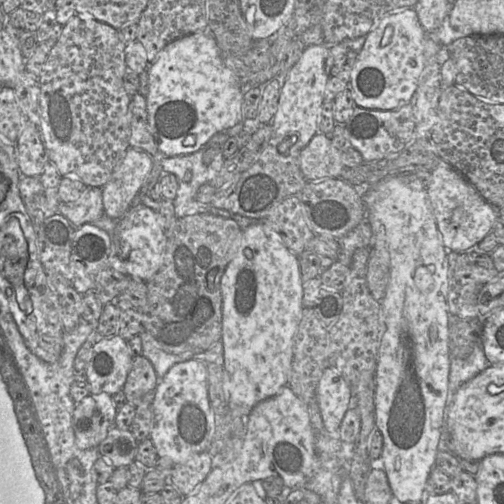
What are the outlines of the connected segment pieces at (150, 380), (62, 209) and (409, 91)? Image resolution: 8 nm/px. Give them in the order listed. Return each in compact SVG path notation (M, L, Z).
M140 355L133 358L131 369L122 389L126 403L137 407L148 392L155 390L159 380L153 365L146 357Z
M88 188L77 201L61 203L58 207L58 213L66 217L75 228L98 221L106 215L102 188Z
M413 8L385 15L366 35L353 66L349 89L355 105L372 110L396 110L410 103L425 67L428 35Z

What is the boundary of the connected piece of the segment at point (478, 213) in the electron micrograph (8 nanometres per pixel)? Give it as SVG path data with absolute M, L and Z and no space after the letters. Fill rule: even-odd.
M440 159L432 170L426 191L442 243L448 251L473 250L492 232L498 218L497 208L487 202L463 175L445 160Z

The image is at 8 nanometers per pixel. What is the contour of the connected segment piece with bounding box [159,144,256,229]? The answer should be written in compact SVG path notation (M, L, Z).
M207 144L192 154L173 157L160 156L159 164L163 172L173 174L178 183L176 196L173 199L174 211L177 218L194 214L211 214L235 220L242 229L246 228L253 222L256 222L248 217L234 214L224 209L218 209L211 205L202 204L195 199L199 187L203 184L210 183L217 176L222 168L224 160L225 158L222 154L222 147L211 147L207 146Z

